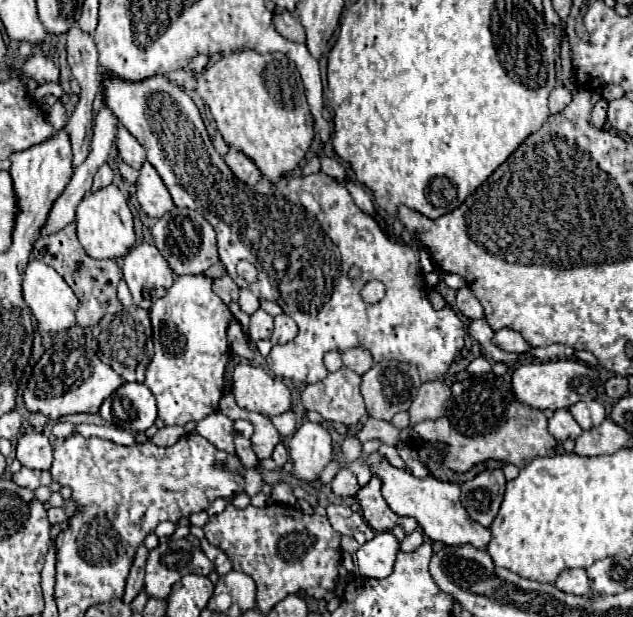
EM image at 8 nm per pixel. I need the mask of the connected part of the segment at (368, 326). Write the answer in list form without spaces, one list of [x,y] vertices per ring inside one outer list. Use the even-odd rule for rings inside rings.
[[[103,73],[101,93],[105,105],[117,117],[117,121],[145,147],[147,161],[161,175],[165,187],[173,197],[173,203],[177,207],[187,209],[205,209],[205,219],[213,225],[217,233],[219,259],[225,265],[231,279],[239,287],[249,287],[259,299],[279,303],[279,307],[297,321],[299,325],[297,337],[285,345],[273,345],[267,356],[267,368],[273,375],[291,381],[317,383],[323,377],[327,377],[323,355],[327,351],[343,353],[353,347],[367,349],[373,355],[375,363],[379,361],[411,363],[419,369],[421,381],[435,381],[447,373],[457,351],[463,347],[465,339],[463,321],[451,307],[445,307],[441,311],[435,311],[431,307],[425,293],[419,253],[415,253],[405,243],[401,245],[387,239],[377,221],[355,205],[345,185],[325,175],[323,171],[307,177],[285,175],[279,183],[261,179],[255,187],[241,183],[209,141],[207,129],[201,121],[201,115],[193,99],[179,85],[171,83],[165,75],[147,77],[147,81],[123,81],[123,77],[111,77],[109,73]],[[239,259],[251,261],[257,269],[261,263],[261,269],[267,273],[267,277],[259,277],[257,283],[247,285],[245,279],[235,273],[235,265]],[[351,267],[361,269],[361,275],[357,279],[349,277]],[[371,279],[379,279],[387,287],[387,297],[375,305],[367,305],[359,295],[361,287]]]

